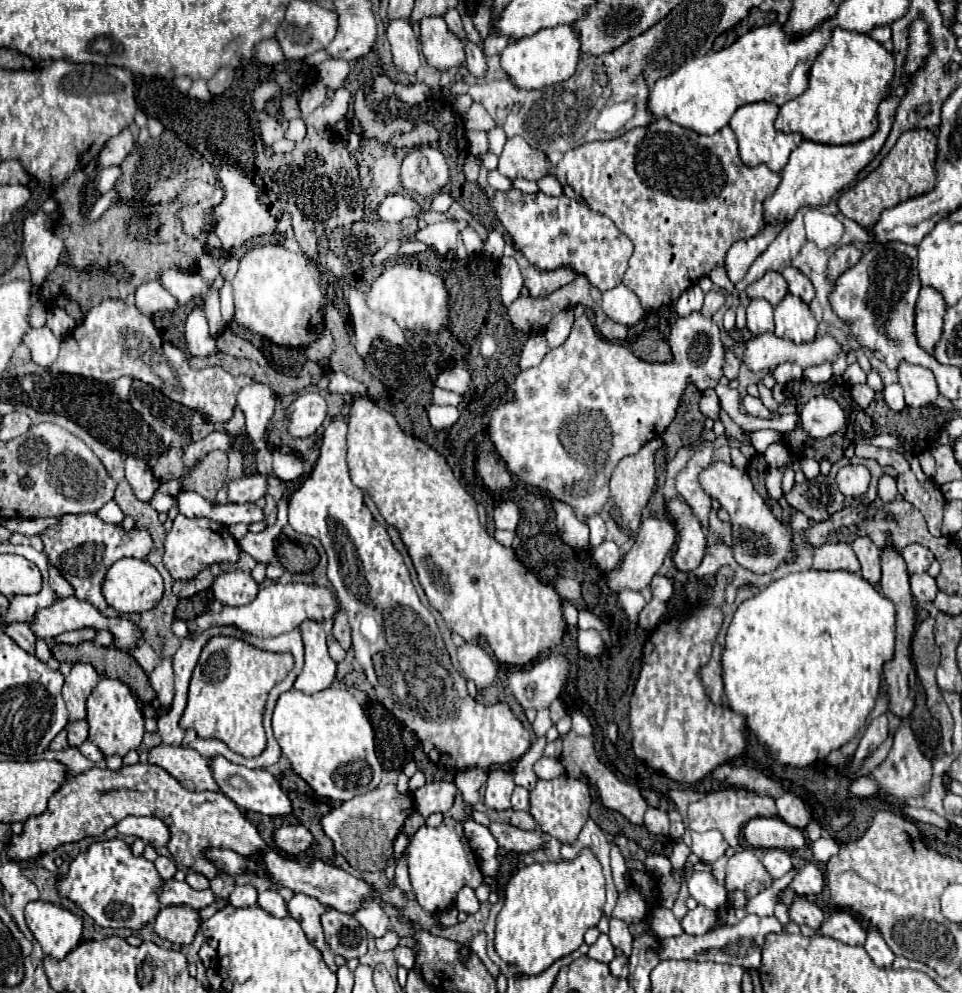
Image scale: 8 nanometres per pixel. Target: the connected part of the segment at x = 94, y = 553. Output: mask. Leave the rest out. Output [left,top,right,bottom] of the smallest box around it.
[40,513,154,611]

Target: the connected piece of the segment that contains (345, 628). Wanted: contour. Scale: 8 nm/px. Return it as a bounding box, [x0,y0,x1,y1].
[332,609,352,651]

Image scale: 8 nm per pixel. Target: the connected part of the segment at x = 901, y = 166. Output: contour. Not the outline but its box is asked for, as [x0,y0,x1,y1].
[838,129,936,229]

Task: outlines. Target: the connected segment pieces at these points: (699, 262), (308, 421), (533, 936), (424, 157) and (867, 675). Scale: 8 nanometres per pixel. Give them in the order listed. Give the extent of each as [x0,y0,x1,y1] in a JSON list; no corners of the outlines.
[[544,117,780,323],[288,393,326,437],[496,849,604,975],[400,147,448,197],[722,571,894,767]]

